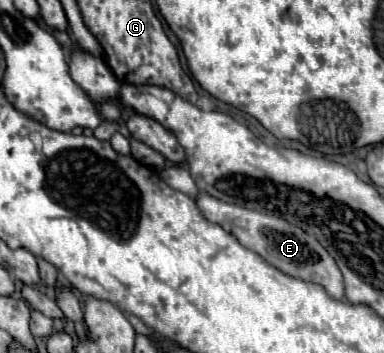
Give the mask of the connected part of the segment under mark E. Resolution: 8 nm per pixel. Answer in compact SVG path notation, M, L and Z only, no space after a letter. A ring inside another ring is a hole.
M201 192L197 196L197 206L207 220L221 224L245 248L251 248L253 252L257 252L275 268L279 268L285 274L291 274L295 278L321 284L329 292L329 296L333 296L337 300L341 300L345 296L345 286L343 286L341 272L339 272L335 260L329 256L329 252L313 236L309 236L301 228L297 228L297 226L293 226L287 220L277 218L277 216L267 216L263 212L249 210L249 208L237 208L237 204L225 204L225 202L209 196L207 192Z

